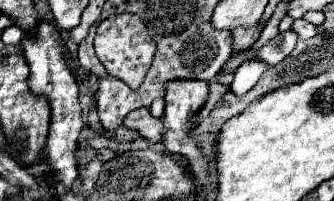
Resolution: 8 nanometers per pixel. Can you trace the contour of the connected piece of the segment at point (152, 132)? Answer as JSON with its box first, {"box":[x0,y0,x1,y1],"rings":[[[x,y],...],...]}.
{"box":[123,110,163,144],"rings":[[[149,110],[131,112],[123,120],[123,126],[127,126],[129,130],[137,130],[139,136],[143,140],[147,140],[149,144],[157,144],[157,142],[163,140],[163,120],[161,118],[153,118],[149,114]]]}

